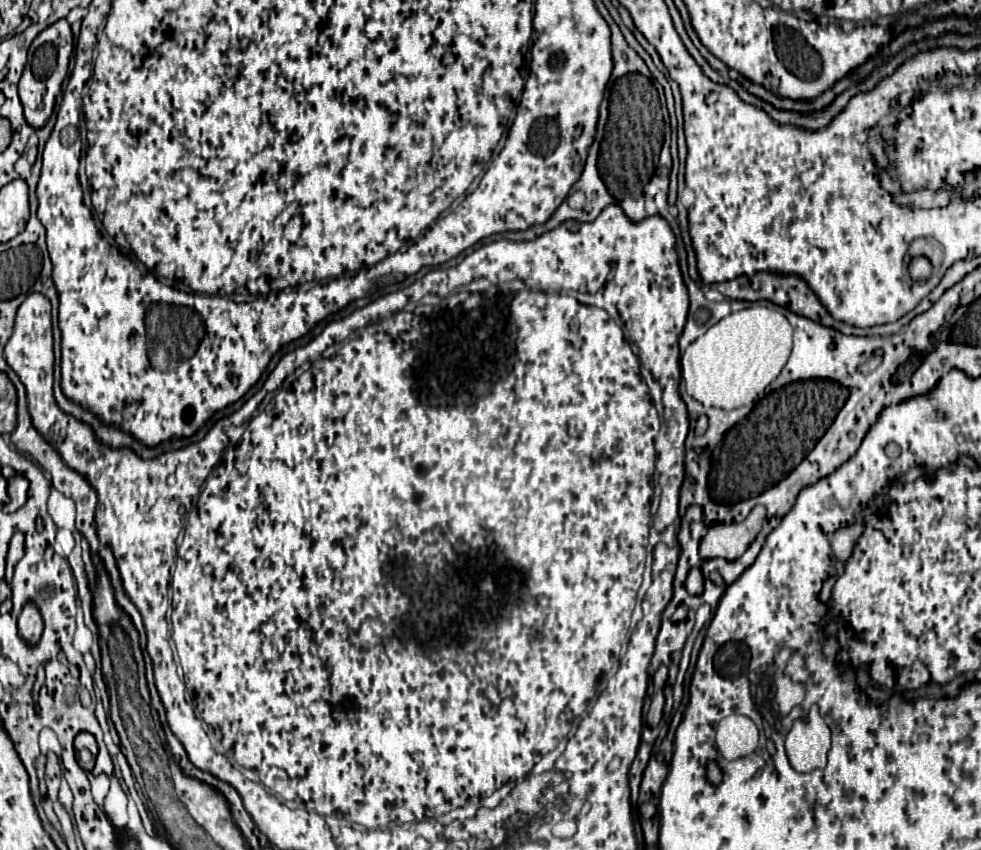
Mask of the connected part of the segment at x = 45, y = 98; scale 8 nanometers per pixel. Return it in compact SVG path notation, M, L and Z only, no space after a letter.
M58 20L52 26L48 26L46 30L42 30L34 38L34 42L28 50L28 64L24 68L20 82L18 82L18 94L20 94L20 102L24 106L26 122L32 128L44 128L44 124L48 122L48 118L52 114L56 96L60 94L62 82L66 78L66 72L68 72L68 60L70 60L70 54L74 48L72 44L74 42L72 42L70 24L66 20Z

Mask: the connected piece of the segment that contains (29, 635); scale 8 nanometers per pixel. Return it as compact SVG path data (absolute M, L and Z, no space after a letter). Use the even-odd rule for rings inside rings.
M26 602L20 616L18 616L18 630L20 636L28 642L28 644L36 644L42 636L44 630L44 622L42 622L42 614L38 612L34 602Z

